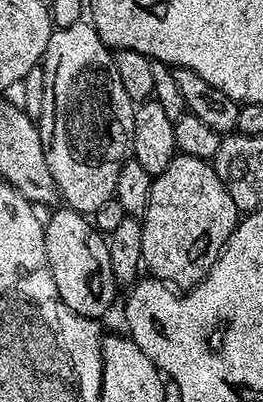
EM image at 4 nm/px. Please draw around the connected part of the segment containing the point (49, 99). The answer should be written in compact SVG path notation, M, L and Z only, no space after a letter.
M80 21L52 30L41 66L45 89L43 114L37 120L37 130L43 139L49 173L70 210L94 213L105 205L105 201L115 198L117 177L121 177L121 169L132 158L136 104L131 102L129 93L125 93L121 85L112 48L104 43L90 22Z

